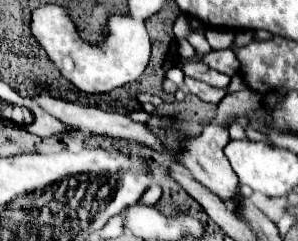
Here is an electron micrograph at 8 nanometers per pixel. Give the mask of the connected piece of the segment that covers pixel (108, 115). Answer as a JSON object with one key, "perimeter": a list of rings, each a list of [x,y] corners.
{"perimeter":[[[41,89],[39,95],[33,99],[45,113],[53,115],[55,119],[59,119],[63,125],[67,127],[73,127],[73,129],[79,129],[79,131],[89,131],[89,133],[103,133],[103,135],[111,135],[111,137],[121,137],[121,139],[135,139],[135,141],[141,141],[149,147],[155,147],[155,149],[163,149],[161,147],[161,137],[155,133],[155,131],[149,131],[143,123],[135,123],[131,121],[127,115],[121,115],[121,113],[113,113],[113,111],[103,111],[99,107],[87,107],[87,105],[79,105],[79,103],[71,103],[71,101],[65,101],[65,99],[57,99],[53,97],[47,89]]]}

